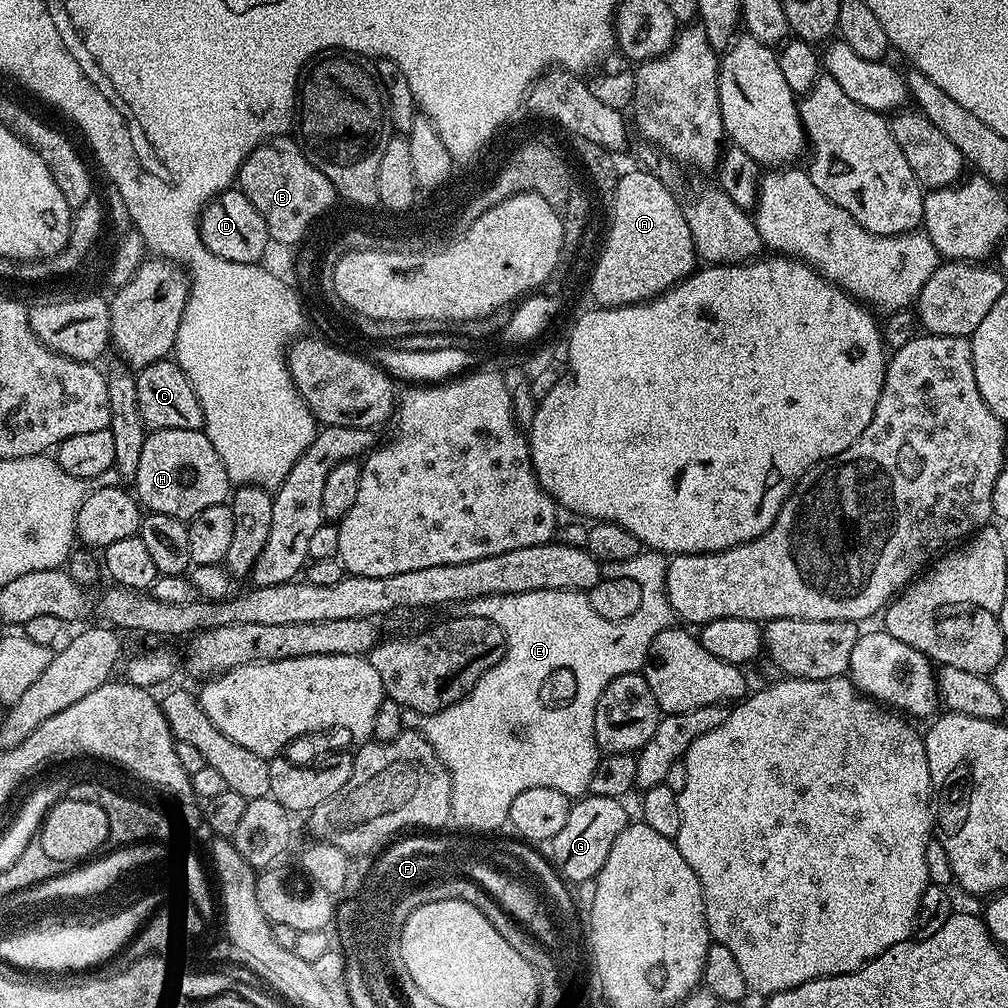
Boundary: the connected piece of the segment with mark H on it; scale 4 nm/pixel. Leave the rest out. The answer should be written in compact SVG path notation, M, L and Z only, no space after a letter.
M157 428L145 435L134 495L149 513L166 514L187 522L202 510L225 503L233 488L222 458L218 458L218 450L210 446L210 438L201 429Z

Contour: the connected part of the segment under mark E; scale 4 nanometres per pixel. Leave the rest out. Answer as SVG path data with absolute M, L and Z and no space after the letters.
M644 550L638 557L639 564L640 573L635 573L634 579L642 590L642 602L638 606L638 610L634 610L634 614L630 614L630 618L625 620L602 618L602 614L598 614L598 610L594 610L594 606L585 593L571 592L570 590L530 590L526 594L479 596L473 600L463 601L462 608L467 615L490 618L504 631L504 657L490 670L486 670L482 674L482 678L478 678L478 682L463 700L437 712L421 715L418 731L421 736L426 738L426 742L430 742L430 746L434 746L437 758L448 767L448 773L452 776L452 789L456 792L456 796L488 796L488 804L500 804L500 816L496 816L496 825L500 829L508 824L510 802L514 802L514 798L518 798L518 794L522 794L522 790L530 790L534 786L546 786L550 790L562 790L562 794L566 794L570 798L583 798L589 795L590 778L594 778L594 770L602 755L600 749L596 747L594 738L594 714L598 706L598 698L602 698L602 690L606 690L606 686L615 676L621 676L627 672L640 672L644 667L644 661L648 658L650 642L654 642L658 633L673 627L674 624L674 613L664 589L668 560L661 553Z

